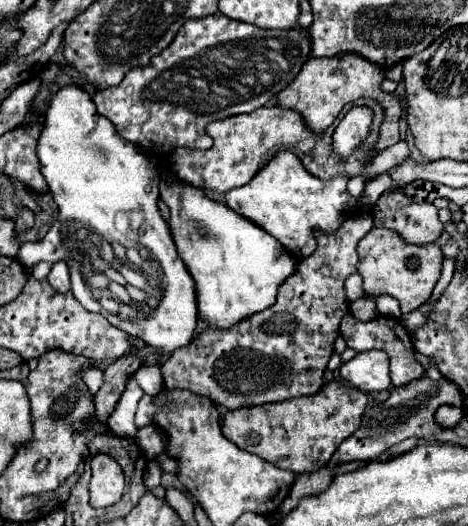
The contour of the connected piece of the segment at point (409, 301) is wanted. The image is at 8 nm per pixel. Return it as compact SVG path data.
M373 228L359 240L357 272L363 276L363 290L367 296L389 294L399 300L401 312L413 312L425 304L439 280L443 252L437 244L409 244L389 228Z

